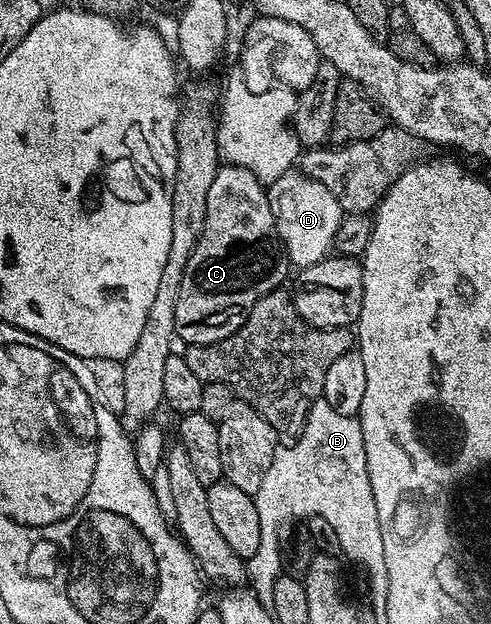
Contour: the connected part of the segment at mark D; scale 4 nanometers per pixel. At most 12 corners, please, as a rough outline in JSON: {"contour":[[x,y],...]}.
{"contour":[[300,170],[267,189],[280,242],[301,269],[329,255],[338,198]]}

